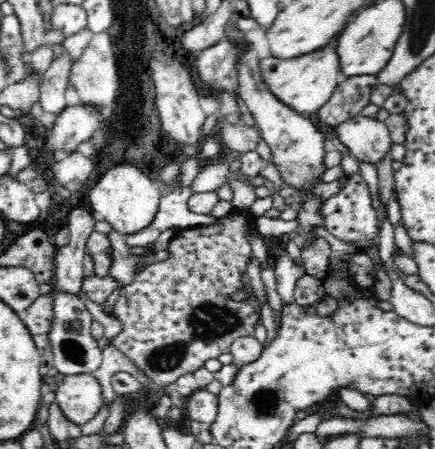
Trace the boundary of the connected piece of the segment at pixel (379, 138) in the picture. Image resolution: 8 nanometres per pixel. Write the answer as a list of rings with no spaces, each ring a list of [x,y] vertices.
[[[357,116],[334,128],[337,139],[349,149],[359,163],[369,163],[378,169],[393,144],[388,126],[375,118]]]

